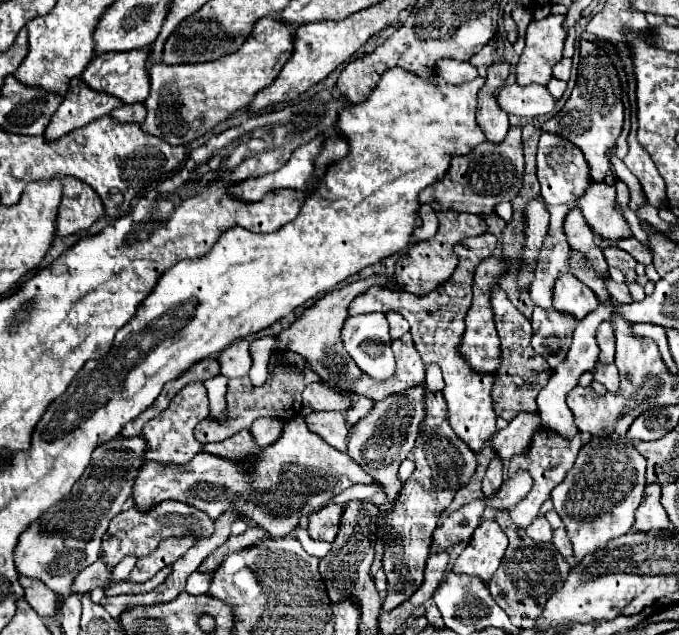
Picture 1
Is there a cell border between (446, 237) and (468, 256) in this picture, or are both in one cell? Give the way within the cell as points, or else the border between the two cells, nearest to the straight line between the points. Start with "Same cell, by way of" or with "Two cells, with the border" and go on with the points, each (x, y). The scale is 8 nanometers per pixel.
Two cells, with the border (427, 293), (440, 287), (455, 272), (459, 264), (459, 258), (454, 248), (461, 241), (469, 237), (478, 237), (488, 233)

